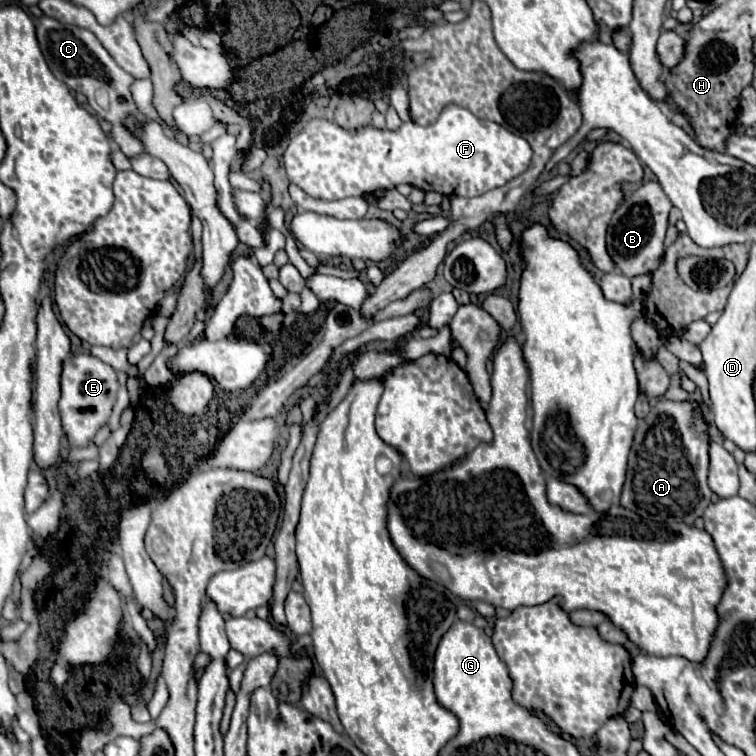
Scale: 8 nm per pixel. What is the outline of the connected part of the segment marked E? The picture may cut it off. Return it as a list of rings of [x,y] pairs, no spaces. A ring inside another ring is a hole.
[[[74,354],[64,362],[62,370],[62,398],[60,398],[60,414],[62,414],[62,426],[68,434],[70,446],[84,448],[94,438],[96,430],[108,422],[112,414],[112,406],[116,402],[118,392],[118,378],[116,370],[102,360],[94,358],[92,354]]]

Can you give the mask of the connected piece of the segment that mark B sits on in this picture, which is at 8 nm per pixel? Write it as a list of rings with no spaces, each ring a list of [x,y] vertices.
[[[644,182],[636,192],[632,192],[620,202],[618,210],[614,212],[608,224],[606,244],[608,244],[608,254],[612,256],[616,268],[622,274],[632,278],[638,274],[650,274],[660,266],[664,258],[664,234],[668,228],[670,210],[672,202],[664,194],[660,182]]]

